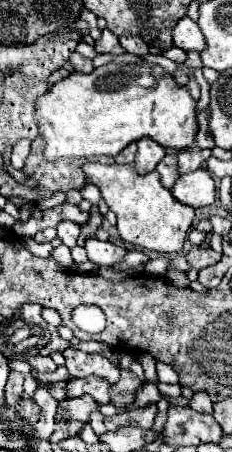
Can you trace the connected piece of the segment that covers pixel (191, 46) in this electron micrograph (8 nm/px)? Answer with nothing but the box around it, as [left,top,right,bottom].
[173,16,205,52]

